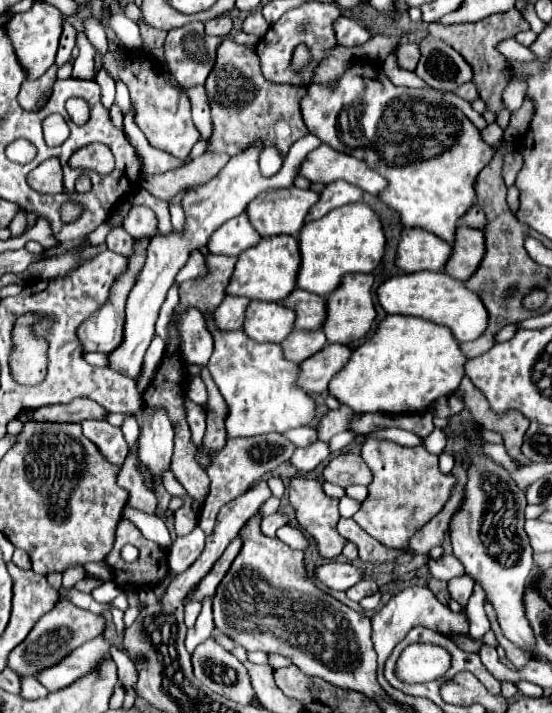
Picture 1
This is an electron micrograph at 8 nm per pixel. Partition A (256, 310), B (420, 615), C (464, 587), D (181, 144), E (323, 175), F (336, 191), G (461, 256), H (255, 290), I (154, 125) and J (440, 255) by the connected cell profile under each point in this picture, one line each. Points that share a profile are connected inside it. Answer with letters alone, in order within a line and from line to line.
A
B
C
D I
E
F
G
H
J

